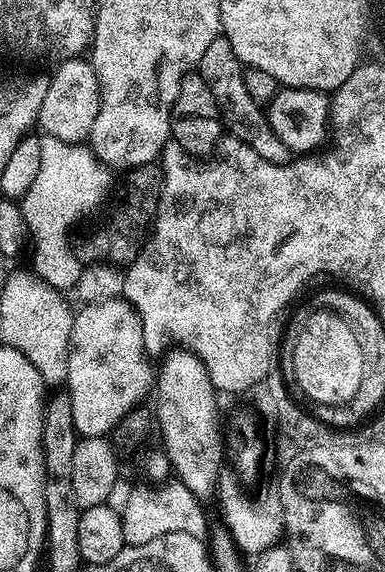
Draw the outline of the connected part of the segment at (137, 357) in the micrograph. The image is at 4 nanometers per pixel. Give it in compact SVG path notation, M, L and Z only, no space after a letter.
M125 299L82 307L73 317L69 361L64 383L71 398L78 437L108 437L129 411L138 407L155 384L155 372L149 369L143 326L137 312Z

